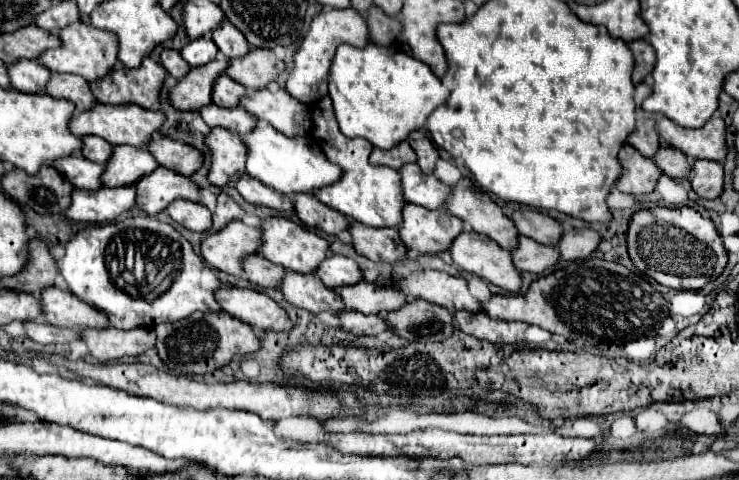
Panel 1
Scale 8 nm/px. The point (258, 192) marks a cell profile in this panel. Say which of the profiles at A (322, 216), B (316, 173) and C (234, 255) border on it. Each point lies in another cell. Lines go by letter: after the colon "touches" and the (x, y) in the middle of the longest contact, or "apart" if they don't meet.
A: touches (293, 204)
B: touches (267, 185)
C: apart

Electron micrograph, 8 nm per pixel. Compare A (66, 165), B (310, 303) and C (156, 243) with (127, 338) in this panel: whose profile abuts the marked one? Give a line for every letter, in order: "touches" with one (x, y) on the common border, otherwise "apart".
A: apart
B: apart
C: touches (132, 328)

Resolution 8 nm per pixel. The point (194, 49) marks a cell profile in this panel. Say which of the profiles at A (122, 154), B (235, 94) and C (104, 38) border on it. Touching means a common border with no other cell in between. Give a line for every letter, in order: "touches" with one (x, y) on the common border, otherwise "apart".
A: apart
B: apart
C: apart

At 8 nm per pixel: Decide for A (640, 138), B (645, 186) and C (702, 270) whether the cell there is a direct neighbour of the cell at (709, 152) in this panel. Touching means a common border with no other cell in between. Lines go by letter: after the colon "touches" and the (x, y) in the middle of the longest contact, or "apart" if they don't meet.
A: touches (657, 130)
B: apart
C: apart

